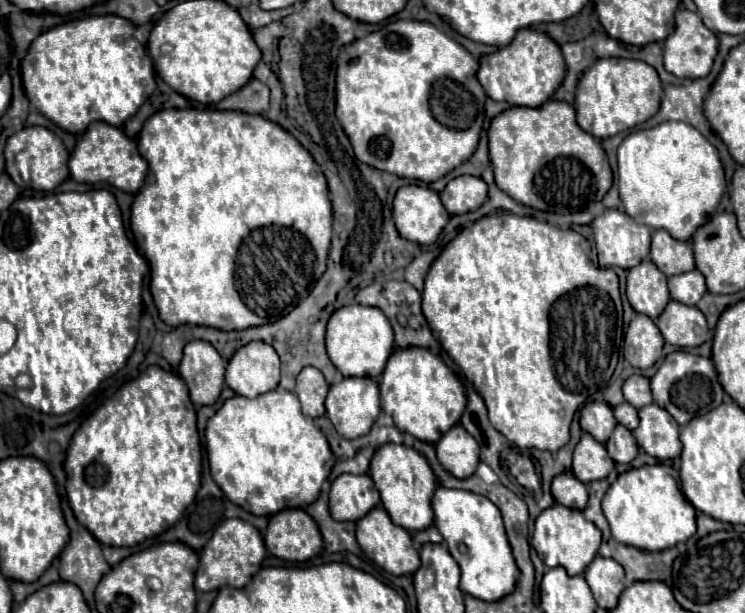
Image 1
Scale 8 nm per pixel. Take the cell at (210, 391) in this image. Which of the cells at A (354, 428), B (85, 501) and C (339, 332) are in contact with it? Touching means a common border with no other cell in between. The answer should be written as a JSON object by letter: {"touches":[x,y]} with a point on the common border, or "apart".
{"A":"apart","B":{"touches":[188,390]},"C":"apart"}

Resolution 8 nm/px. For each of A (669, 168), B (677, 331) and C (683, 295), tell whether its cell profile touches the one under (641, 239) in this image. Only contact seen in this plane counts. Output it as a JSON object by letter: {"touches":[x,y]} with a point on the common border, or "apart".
{"A":{"touches":[636,220]},"B":"apart","C":"apart"}

